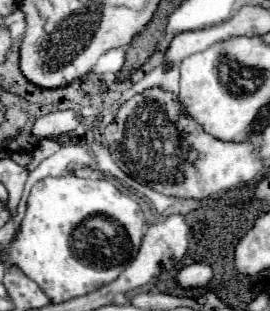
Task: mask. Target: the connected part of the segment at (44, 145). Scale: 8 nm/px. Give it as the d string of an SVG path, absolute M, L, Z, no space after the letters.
M41 139L38 147L33 151L33 160L27 165L28 171L32 172L41 161L54 154L60 148L61 143L58 139Z

